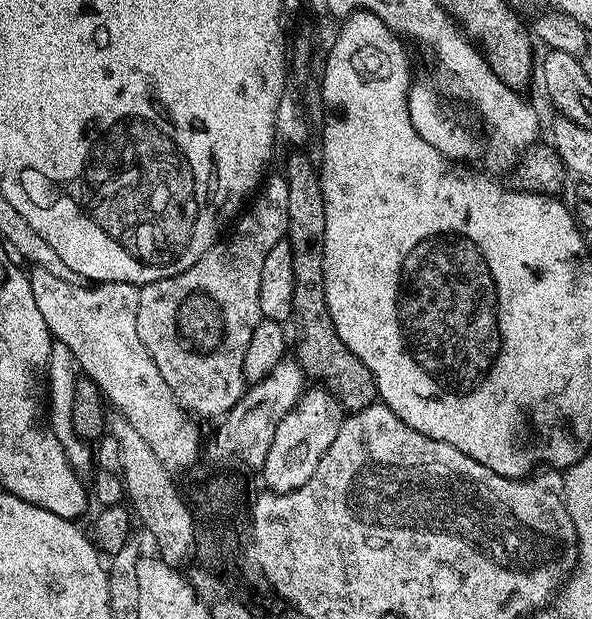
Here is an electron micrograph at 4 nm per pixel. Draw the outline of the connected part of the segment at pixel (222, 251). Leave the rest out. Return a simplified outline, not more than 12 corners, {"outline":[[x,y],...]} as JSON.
{"outline":[[266,176],[227,235],[140,286],[139,339],[174,399],[245,396],[259,274],[286,240]]}

